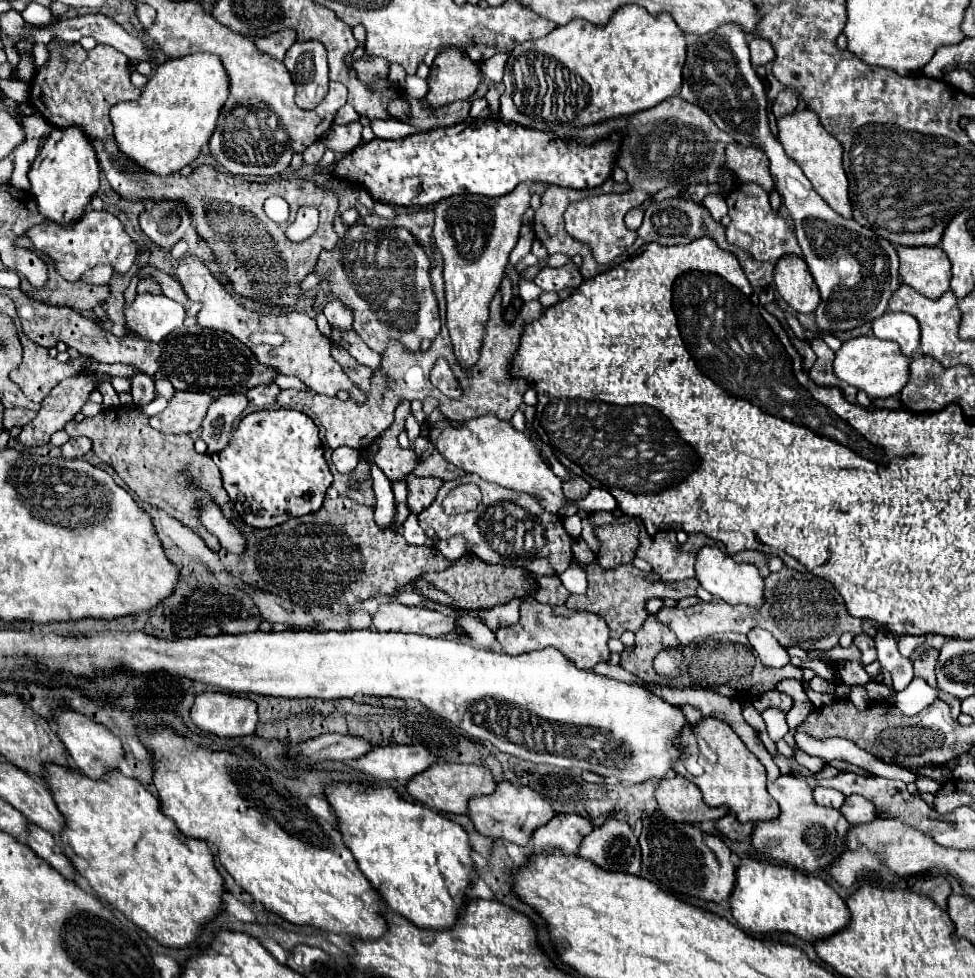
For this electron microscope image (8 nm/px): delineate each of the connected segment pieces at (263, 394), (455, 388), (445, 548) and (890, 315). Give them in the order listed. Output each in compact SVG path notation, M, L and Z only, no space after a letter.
M270 383L270 385L262 385L262 387L252 387L246 393L246 397L256 409L276 409L278 393L280 393L280 389L274 383Z
M438 359L434 365L436 365L436 367L430 371L430 381L432 381L432 385L438 387L438 389L440 389L444 395L448 395L450 399L460 397L460 395L462 395L462 389L460 389L460 385L458 385L456 377L452 375L452 370L448 362L444 361L444 359Z
M452 537L450 541L446 539L446 541L436 541L436 545L434 545L438 551L442 551L442 553L446 553L446 557L450 559L458 559L458 557L462 557L464 553L466 553L466 549L464 549L464 543L462 543L462 539L460 537Z
M886 311L882 317L874 319L872 331L878 339L896 341L906 357L912 357L920 347L920 325L908 313Z

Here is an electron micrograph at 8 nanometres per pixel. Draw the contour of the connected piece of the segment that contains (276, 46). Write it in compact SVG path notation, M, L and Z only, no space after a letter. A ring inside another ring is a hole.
M276 31L276 33L264 35L264 37L256 37L254 43L260 51L282 61L286 51L296 43L296 35L294 35L294 31Z

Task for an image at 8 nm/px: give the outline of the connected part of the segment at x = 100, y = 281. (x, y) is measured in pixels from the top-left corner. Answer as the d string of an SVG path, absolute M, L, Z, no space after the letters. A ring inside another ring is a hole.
M98 265L98 267L88 269L88 271L82 275L82 281L84 281L84 283L90 283L90 285L108 285L110 277L112 277L112 267L108 267L108 265Z

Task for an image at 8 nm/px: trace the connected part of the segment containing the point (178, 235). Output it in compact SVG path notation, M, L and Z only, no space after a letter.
M154 201L152 207L140 215L142 231L164 251L170 251L174 243L184 239L189 245L189 252L194 252L198 235L190 225L190 211L178 201Z

